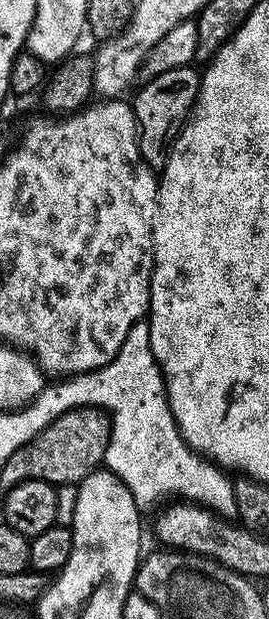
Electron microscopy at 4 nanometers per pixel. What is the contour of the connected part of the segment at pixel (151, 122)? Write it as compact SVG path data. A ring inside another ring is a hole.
M192 66L174 68L162 76L148 80L134 101L136 123L140 129L140 151L146 164L154 171L162 172L168 166L176 141L183 134L196 102L200 98L201 71Z

